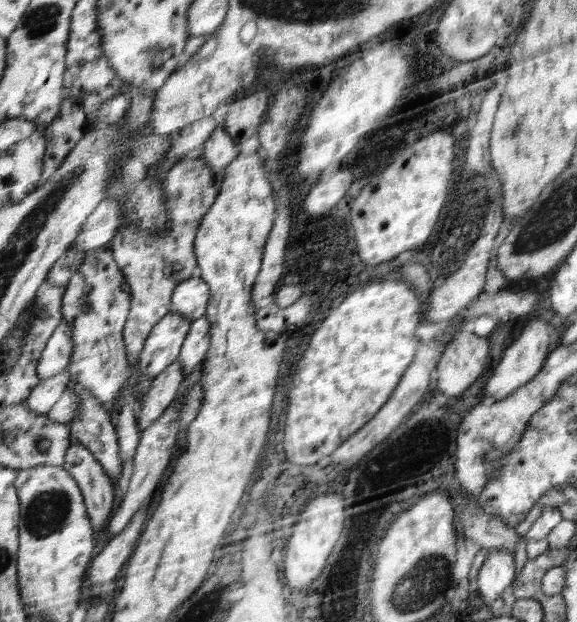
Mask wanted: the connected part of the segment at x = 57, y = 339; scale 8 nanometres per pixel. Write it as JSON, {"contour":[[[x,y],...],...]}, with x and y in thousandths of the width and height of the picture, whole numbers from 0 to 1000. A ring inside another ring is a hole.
{"contour":[[[109,516],[85,542],[71,577],[66,579],[64,605],[71,609],[83,609],[116,593],[125,584],[128,559],[127,524]]]}

